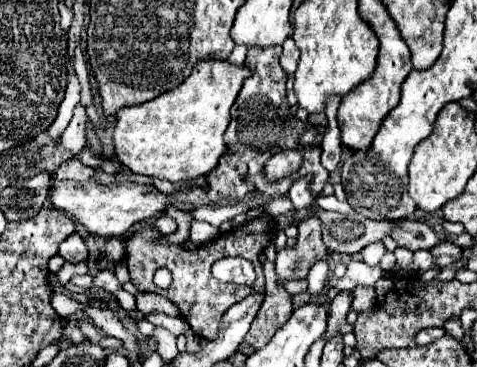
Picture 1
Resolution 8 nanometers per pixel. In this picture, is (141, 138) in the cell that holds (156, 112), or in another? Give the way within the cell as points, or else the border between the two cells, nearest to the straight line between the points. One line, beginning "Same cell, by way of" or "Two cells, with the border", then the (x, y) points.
Same cell, by way of (149, 124)

